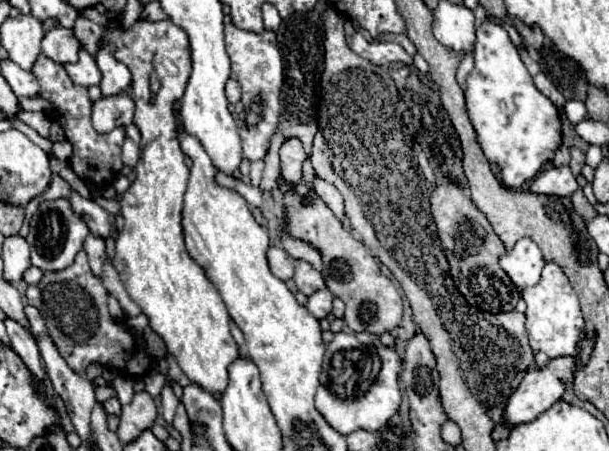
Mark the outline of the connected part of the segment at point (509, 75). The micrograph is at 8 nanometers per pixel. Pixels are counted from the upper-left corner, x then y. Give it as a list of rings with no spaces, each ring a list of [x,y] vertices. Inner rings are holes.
[[[488,20],[476,30],[474,60],[474,70],[466,78],[468,114],[486,158],[500,166],[504,186],[516,190],[532,180],[546,162],[552,162],[554,150],[562,142],[560,114],[558,108],[536,90],[516,46],[500,24]]]

